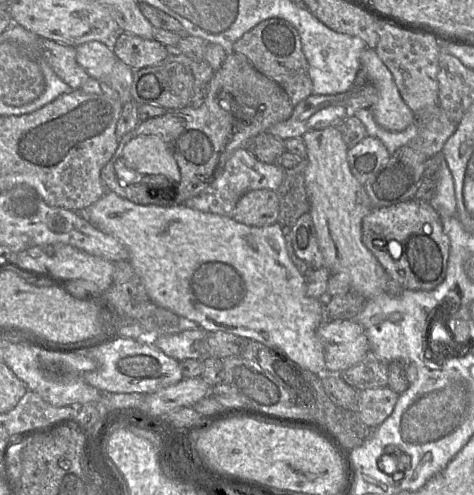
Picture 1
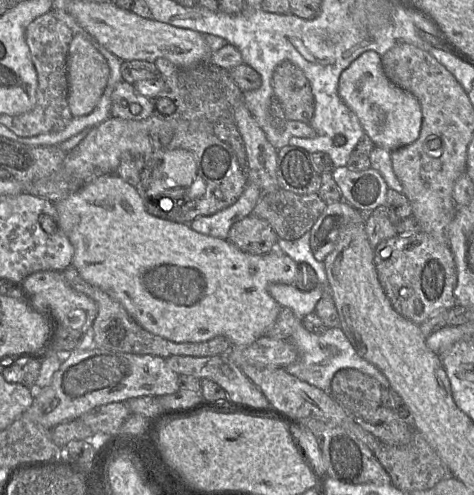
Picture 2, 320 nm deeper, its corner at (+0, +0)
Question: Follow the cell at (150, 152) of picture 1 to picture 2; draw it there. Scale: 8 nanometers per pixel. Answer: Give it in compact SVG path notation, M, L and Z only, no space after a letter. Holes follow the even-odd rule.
M166 147L163 150L161 165L153 172L153 182L160 179L171 187L189 187L196 176L196 162L190 151Z

